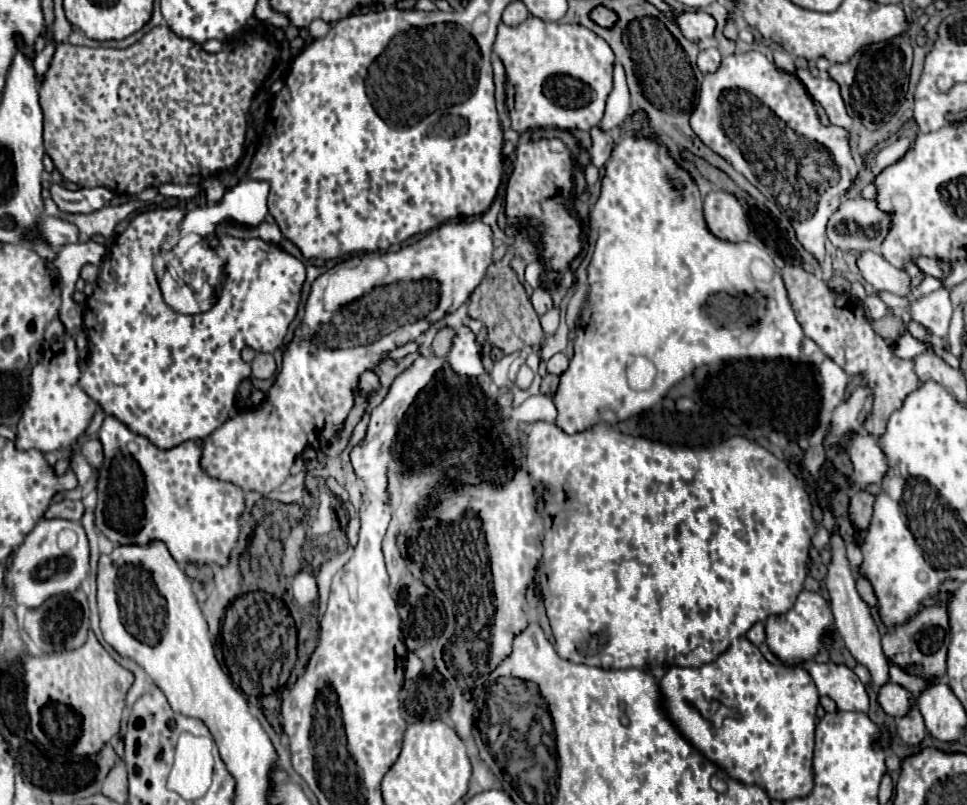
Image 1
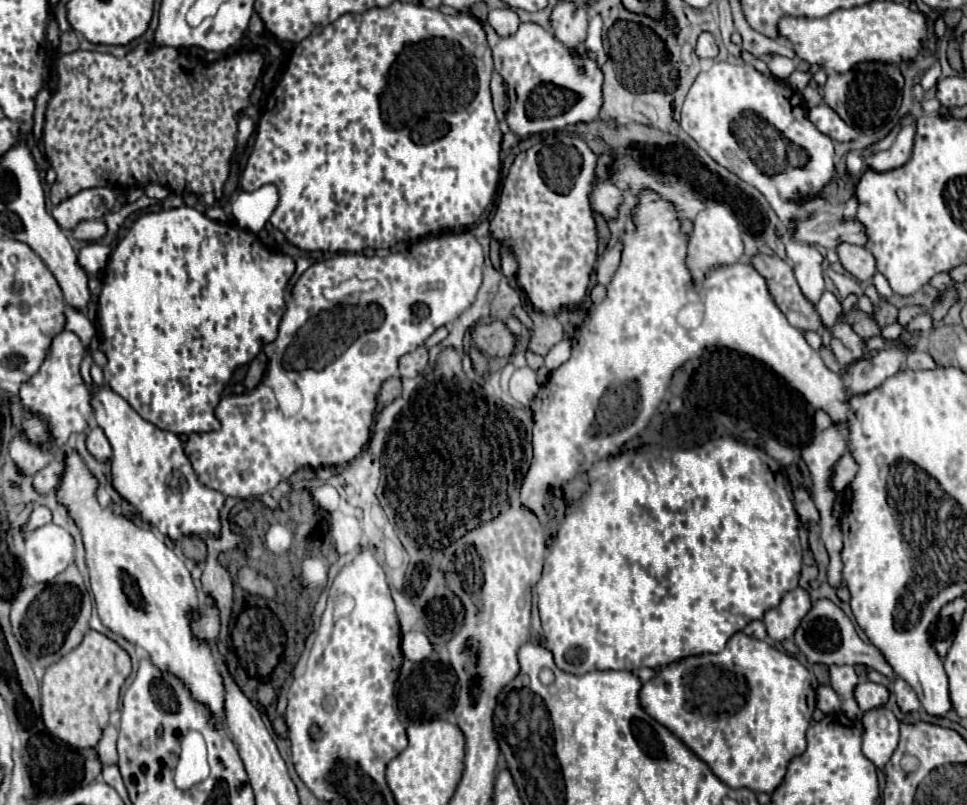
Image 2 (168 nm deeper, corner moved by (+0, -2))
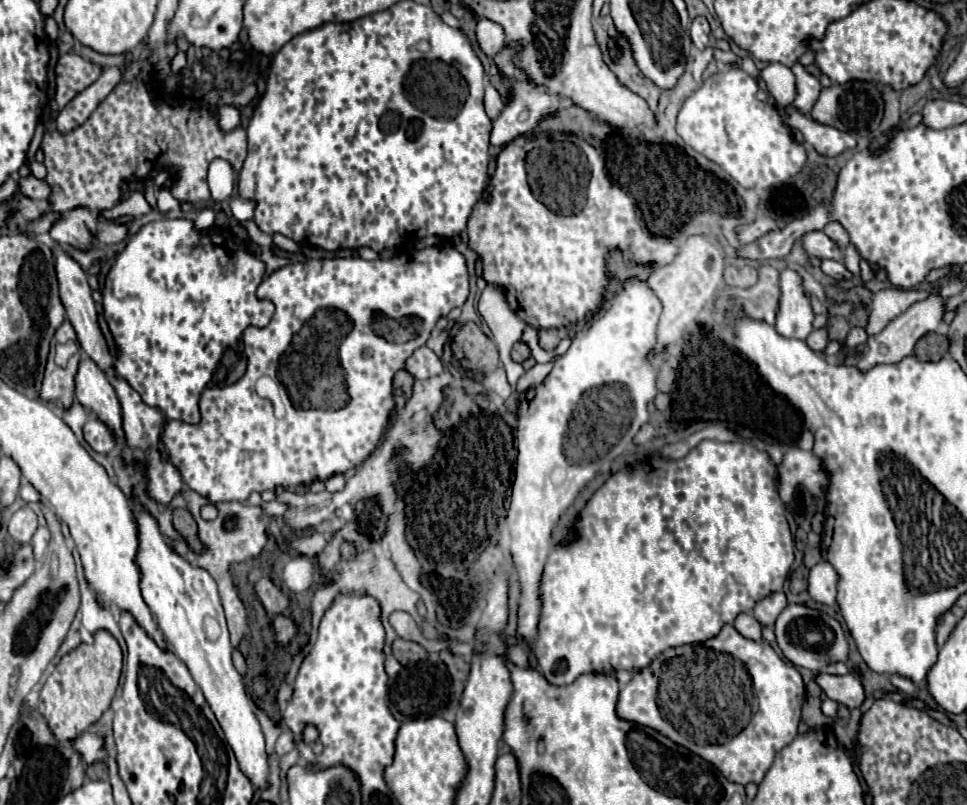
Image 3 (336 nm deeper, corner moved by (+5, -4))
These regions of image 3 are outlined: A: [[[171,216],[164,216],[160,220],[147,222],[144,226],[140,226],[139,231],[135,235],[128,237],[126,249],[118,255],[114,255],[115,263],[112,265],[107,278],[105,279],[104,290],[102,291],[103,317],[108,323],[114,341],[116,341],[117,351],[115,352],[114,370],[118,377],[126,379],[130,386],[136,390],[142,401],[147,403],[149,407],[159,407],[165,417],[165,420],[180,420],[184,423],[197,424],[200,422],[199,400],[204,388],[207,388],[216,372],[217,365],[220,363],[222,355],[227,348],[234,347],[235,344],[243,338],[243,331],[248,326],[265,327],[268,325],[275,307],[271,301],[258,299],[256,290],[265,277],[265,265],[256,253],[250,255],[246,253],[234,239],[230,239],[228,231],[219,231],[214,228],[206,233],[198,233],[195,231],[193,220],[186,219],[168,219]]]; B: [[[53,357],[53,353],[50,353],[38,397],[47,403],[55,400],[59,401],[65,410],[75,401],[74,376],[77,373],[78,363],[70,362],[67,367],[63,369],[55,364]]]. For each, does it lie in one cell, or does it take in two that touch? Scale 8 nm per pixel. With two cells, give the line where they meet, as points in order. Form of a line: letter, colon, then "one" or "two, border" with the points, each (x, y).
A: one
B: one

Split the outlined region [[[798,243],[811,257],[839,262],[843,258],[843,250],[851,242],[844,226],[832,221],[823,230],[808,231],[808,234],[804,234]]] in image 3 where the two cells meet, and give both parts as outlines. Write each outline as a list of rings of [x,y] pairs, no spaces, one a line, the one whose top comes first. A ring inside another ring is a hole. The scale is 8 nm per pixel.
[[[836,221],[829,222],[823,229],[823,233],[832,239],[840,249],[845,249],[845,247],[850,244],[850,236],[844,226]]]
[[[823,230],[808,231],[798,243],[809,256],[817,257],[818,260],[831,259],[839,262],[843,258],[843,249],[829,239]]]

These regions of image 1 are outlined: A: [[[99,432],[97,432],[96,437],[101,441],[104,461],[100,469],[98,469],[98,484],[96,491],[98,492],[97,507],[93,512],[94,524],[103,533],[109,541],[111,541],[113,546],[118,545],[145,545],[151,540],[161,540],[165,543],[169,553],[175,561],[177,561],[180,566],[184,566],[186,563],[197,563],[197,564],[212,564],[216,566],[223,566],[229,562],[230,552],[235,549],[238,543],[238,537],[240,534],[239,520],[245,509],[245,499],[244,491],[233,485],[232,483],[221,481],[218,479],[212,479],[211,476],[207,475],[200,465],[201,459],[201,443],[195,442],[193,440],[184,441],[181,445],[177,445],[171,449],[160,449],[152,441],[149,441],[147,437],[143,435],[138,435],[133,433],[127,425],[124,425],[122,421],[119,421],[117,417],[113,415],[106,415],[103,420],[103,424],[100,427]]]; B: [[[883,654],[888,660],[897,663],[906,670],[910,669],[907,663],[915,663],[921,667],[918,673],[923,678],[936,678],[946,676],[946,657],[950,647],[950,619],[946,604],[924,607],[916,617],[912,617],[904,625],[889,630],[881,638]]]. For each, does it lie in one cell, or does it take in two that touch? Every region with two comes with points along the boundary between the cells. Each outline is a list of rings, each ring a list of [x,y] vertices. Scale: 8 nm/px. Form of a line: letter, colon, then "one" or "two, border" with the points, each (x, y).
A: one
B: one

